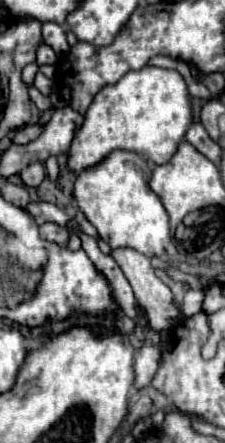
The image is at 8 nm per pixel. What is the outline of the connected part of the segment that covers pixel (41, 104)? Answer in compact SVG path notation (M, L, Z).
M30 86L30 98L32 98L32 102L38 106L38 110L42 110L42 112L46 112L46 110L52 110L54 106L52 106L52 102L46 98L46 96L42 96L34 86Z

